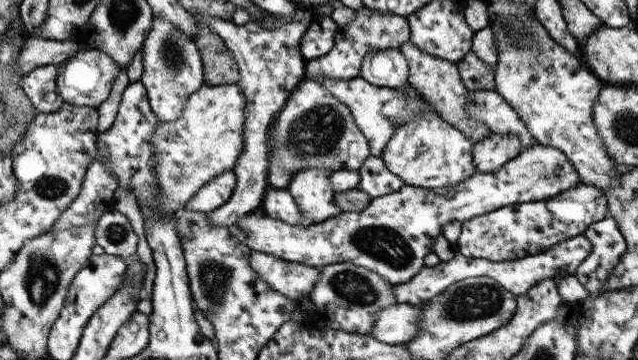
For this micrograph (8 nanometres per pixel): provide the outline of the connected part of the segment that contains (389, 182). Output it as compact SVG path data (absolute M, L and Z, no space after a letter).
M370 155L364 160L359 172L362 183L358 185L358 189L372 198L394 193L406 185L386 167L381 157L375 155Z

